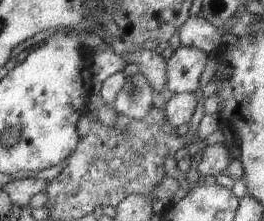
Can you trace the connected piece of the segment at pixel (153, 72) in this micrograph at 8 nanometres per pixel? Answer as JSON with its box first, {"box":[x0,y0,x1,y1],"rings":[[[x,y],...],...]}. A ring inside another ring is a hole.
{"box":[123,49,173,99],"rings":[[[139,49],[123,54],[127,64],[135,63],[139,72],[147,79],[151,88],[159,92],[165,99],[173,96],[166,85],[166,62],[161,55],[152,49]]]}

